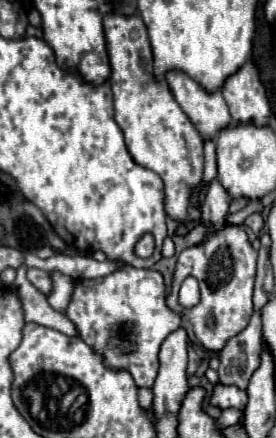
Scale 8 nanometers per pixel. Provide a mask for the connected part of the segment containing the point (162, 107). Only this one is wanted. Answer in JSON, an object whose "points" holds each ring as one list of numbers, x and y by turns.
{"points":[[104,16,104,34,110,56,110,84,114,92,114,118,124,132,126,146,132,158,160,174,166,188,166,214,174,220,184,220,188,214,188,198,202,180,204,154,202,136,180,110,170,86,154,76,152,48,146,26,140,16]]}

